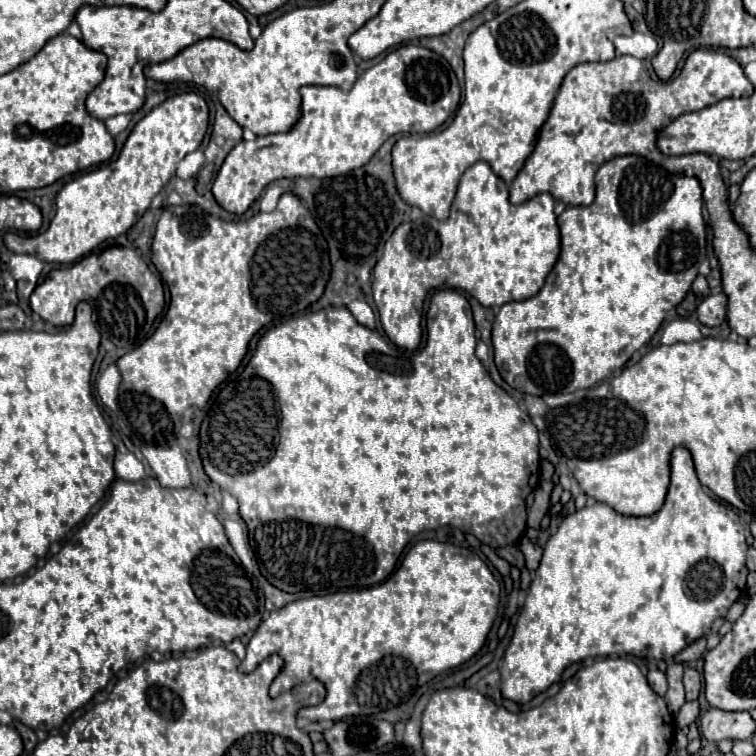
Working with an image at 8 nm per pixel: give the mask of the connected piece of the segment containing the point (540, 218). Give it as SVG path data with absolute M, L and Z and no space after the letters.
M478 161L468 167L460 179L450 217L446 221L420 217L396 227L384 247L382 259L371 271L374 303L378 307L382 327L388 339L402 349L416 349L420 345L423 304L433 289L457 289L470 293L484 307L502 307L510 301L524 301L536 295L546 275L552 271L560 253L560 231L554 215L554 199L548 193L540 193L528 201L528 205L512 205L508 201L506 183L494 175L488 163Z

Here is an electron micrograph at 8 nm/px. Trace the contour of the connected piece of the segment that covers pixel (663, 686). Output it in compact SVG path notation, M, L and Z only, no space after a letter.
M650 669L648 671L648 683L660 697L664 697L664 693L668 689L668 683L666 683L666 675L660 669Z

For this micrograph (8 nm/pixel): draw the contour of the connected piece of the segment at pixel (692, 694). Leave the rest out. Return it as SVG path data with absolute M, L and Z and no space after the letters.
M686 667L686 671L684 671L684 687L686 687L686 701L698 699L698 693L700 693L700 675L698 675L696 669Z

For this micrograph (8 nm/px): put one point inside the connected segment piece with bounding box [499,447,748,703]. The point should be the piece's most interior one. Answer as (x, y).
(645, 586)

